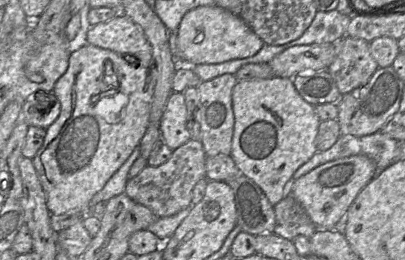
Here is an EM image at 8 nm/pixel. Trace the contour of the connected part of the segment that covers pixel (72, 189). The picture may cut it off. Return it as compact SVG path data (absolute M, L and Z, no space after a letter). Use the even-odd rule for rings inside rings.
M90 44L71 53L68 69L55 83L52 92L60 101L60 114L46 129L43 145L32 159L46 194L50 214L88 212L93 196L103 189L144 137L150 124L153 92L149 67L132 65L124 56Z

